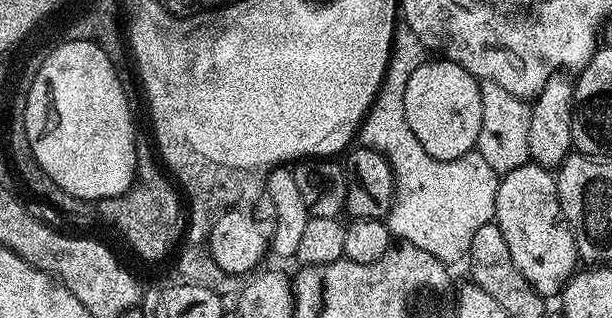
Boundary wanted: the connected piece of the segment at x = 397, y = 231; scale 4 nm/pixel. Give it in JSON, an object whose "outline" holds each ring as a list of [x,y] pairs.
{"outline":[[[399,27],[395,30],[395,38],[391,41],[391,58],[387,64],[387,70],[383,76],[383,82],[379,88],[379,93],[375,96],[375,102],[372,103],[370,111],[366,115],[366,119],[360,126],[358,132],[358,138],[360,144],[367,149],[373,149],[379,151],[389,162],[392,171],[394,172],[395,179],[395,201],[391,204],[390,211],[386,215],[386,223],[391,228],[392,238],[398,239],[400,242],[412,245],[413,247],[421,247],[421,251],[429,251],[429,255],[433,255],[438,261],[444,263],[452,263],[451,261],[463,261],[466,258],[469,247],[473,243],[473,238],[477,236],[477,230],[480,227],[492,224],[495,220],[495,204],[497,203],[497,187],[499,186],[500,174],[493,171],[493,167],[489,167],[489,163],[485,163],[485,159],[481,159],[481,155],[478,151],[472,151],[466,153],[463,157],[451,160],[437,160],[433,159],[425,147],[421,146],[420,141],[417,139],[409,127],[407,116],[405,115],[405,95],[407,94],[407,87],[410,82],[413,71],[417,71],[428,60],[428,50],[423,48],[421,39],[417,39],[417,35],[413,35],[413,31],[406,27]]]}

